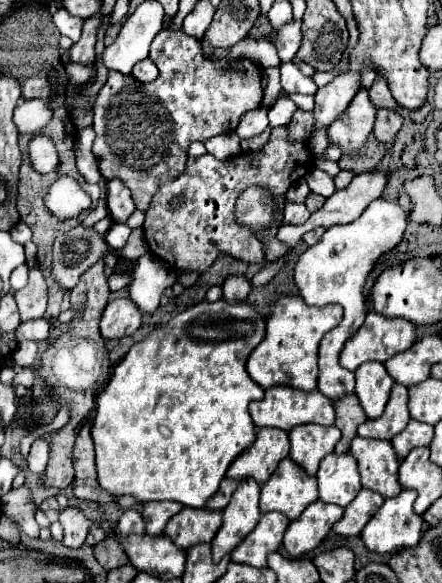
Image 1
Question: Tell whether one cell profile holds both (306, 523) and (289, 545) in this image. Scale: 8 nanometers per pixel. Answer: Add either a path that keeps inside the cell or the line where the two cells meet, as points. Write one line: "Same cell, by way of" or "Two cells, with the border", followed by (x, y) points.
Same cell, by way of (295, 533)

